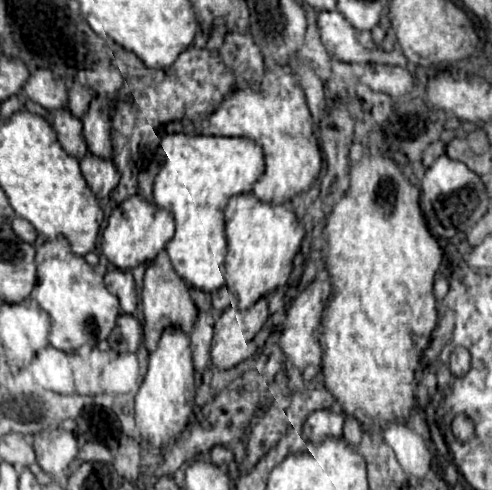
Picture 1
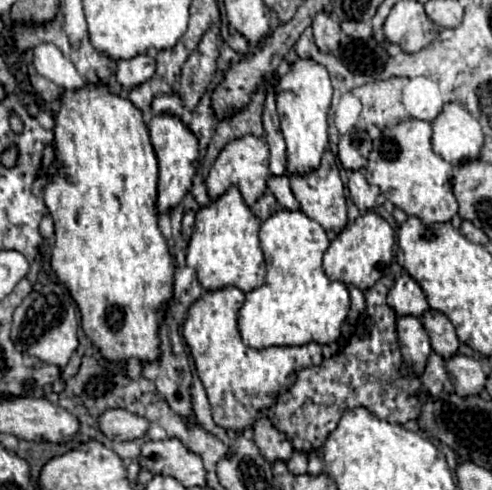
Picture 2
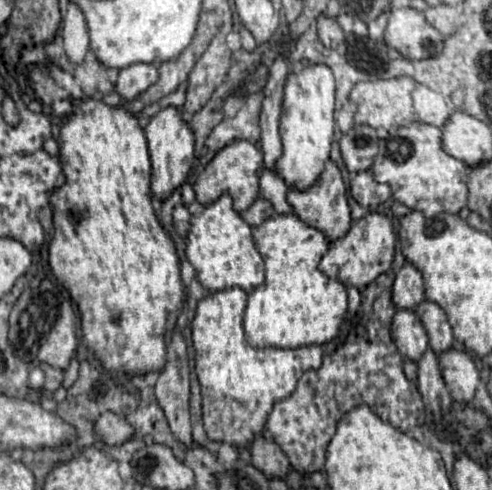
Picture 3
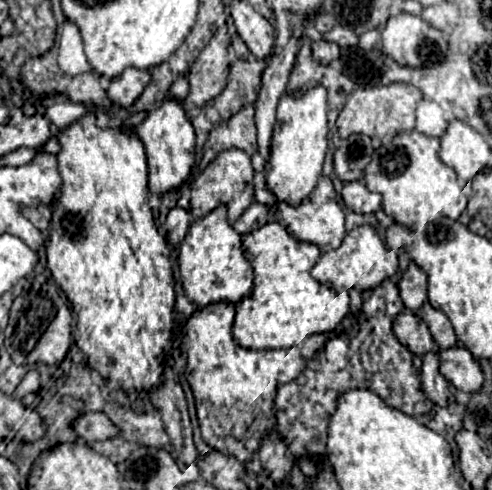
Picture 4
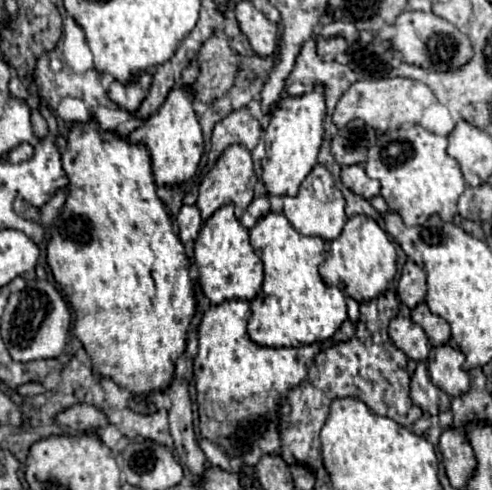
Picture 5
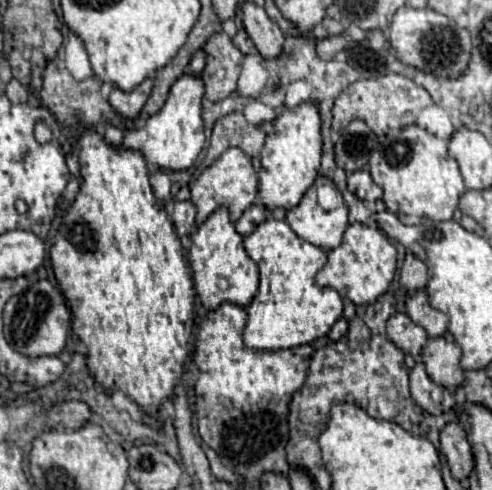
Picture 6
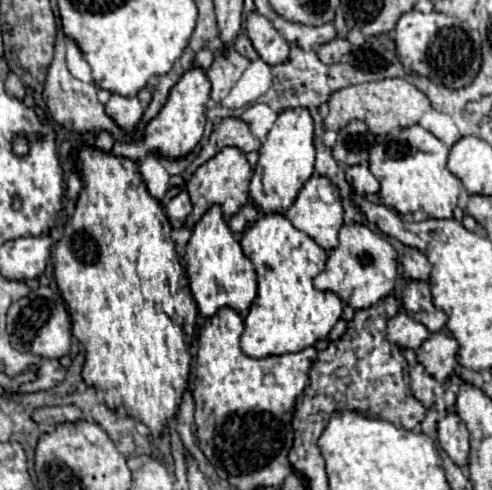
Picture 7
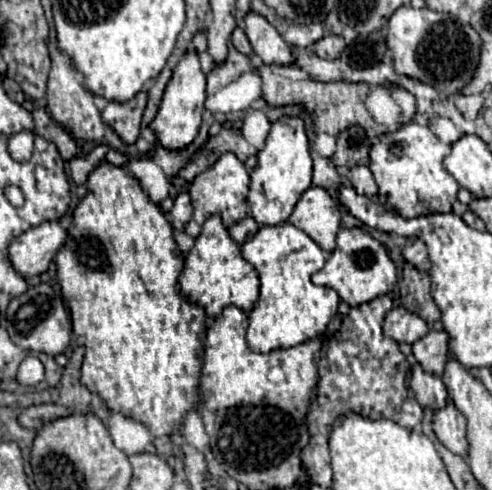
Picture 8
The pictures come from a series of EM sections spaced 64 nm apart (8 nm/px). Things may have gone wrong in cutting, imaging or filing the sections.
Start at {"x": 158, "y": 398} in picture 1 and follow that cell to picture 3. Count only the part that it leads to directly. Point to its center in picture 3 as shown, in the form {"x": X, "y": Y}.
{"x": 307, "y": 121}

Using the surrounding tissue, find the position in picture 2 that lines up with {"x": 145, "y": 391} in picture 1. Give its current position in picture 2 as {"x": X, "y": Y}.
{"x": 323, "y": 99}

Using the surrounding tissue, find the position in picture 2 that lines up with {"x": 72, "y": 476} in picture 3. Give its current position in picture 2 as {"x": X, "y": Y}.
{"x": 64, "y": 464}

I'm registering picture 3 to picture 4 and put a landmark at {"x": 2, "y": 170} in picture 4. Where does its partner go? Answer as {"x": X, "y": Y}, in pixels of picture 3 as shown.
{"x": 10, "y": 165}

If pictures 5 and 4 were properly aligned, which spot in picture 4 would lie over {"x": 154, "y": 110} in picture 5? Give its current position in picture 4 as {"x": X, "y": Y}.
{"x": 150, "y": 111}

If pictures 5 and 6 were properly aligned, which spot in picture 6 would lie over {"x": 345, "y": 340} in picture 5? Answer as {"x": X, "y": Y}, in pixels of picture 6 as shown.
{"x": 343, "y": 339}

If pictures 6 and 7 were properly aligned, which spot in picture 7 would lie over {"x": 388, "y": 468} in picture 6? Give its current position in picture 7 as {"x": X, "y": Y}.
{"x": 388, "y": 466}

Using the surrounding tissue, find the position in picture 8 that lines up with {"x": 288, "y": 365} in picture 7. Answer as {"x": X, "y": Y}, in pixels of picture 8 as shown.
{"x": 292, "y": 359}

